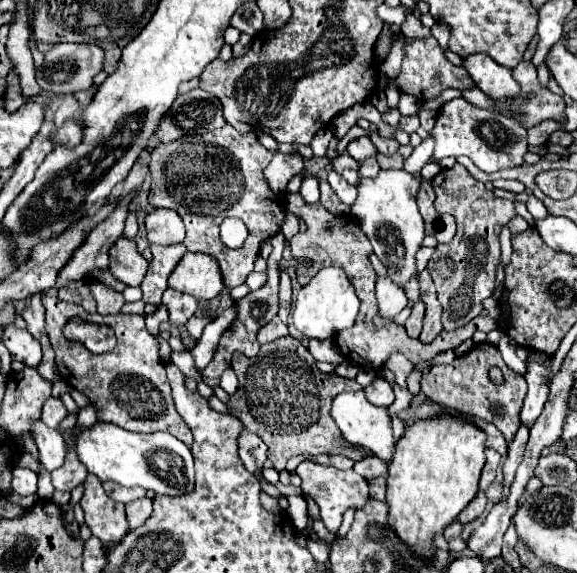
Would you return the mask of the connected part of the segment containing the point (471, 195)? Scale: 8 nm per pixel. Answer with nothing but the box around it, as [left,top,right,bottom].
[427,164,515,330]

